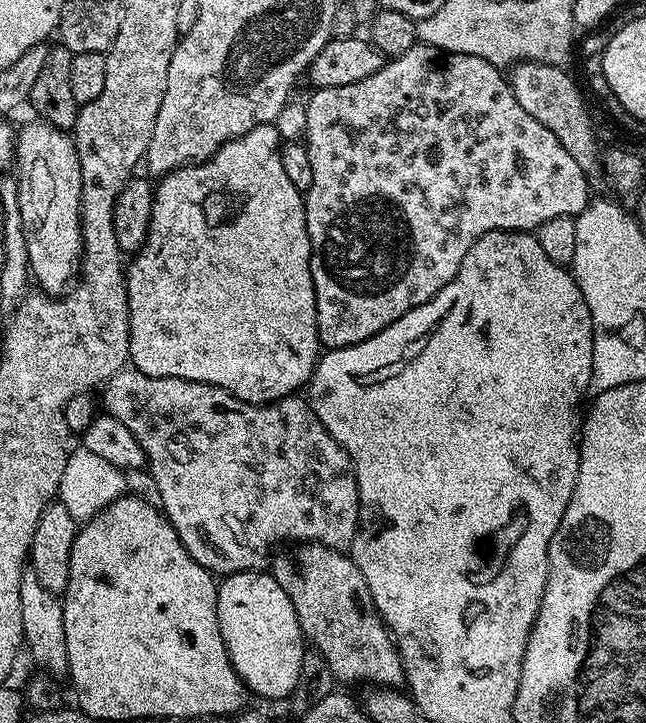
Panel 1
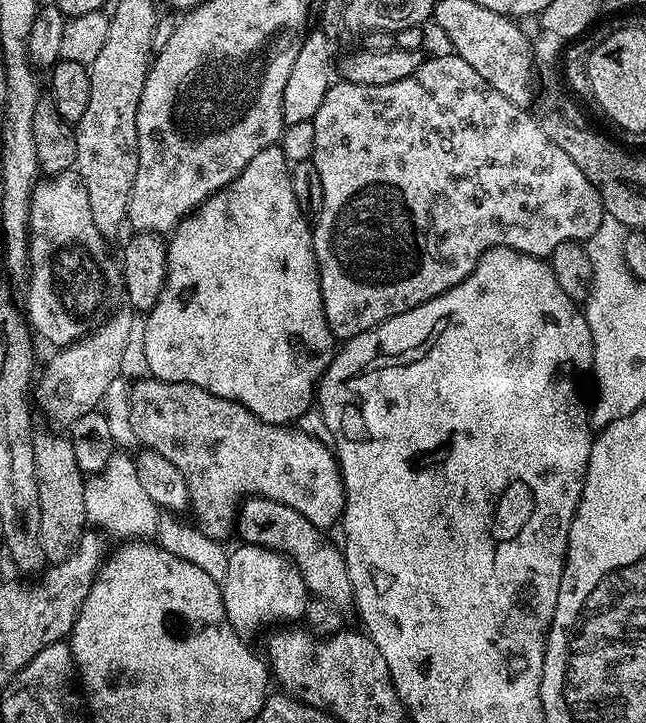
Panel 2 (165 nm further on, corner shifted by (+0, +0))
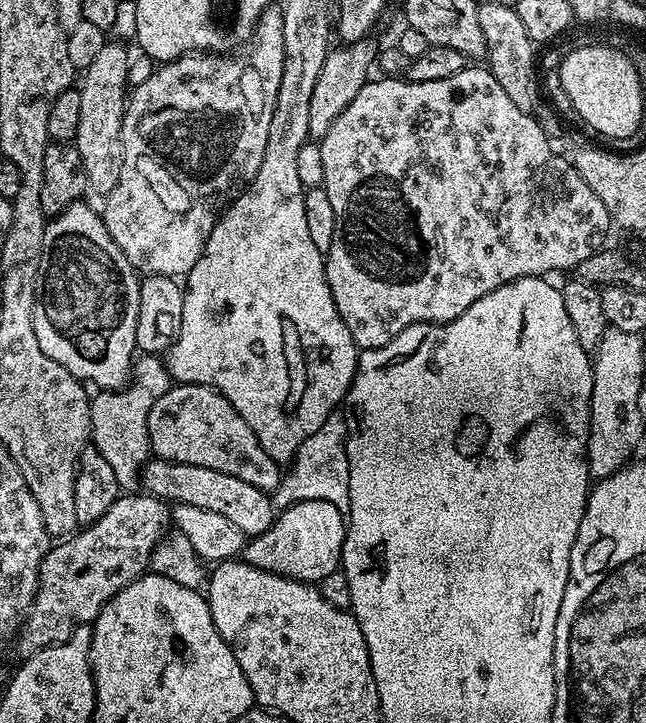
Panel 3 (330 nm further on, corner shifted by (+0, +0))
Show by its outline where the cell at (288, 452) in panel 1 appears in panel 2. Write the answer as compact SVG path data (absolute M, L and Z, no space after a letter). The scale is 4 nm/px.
M147 378L148 380L140 380L136 385L130 388L128 393L129 402L129 418L131 420L131 435L137 440L141 440L144 448L152 448L158 454L162 454L162 458L167 458L169 462L174 462L174 466L178 466L178 470L182 470L182 478L186 478L186 486L188 487L188 503L190 505L191 515L196 515L195 523L199 529L208 535L211 539L219 542L226 541L228 535L233 535L236 517L240 511L240 505L245 498L253 496L261 496L262 498L270 498L274 502L282 502L286 506L290 506L294 510L298 510L298 514L302 514L309 520L315 528L328 530L332 523L339 521L344 515L344 480L340 477L340 466L337 457L334 455L333 449L329 447L323 439L310 436L306 432L301 432L292 426L279 426L276 424L267 424L258 419L254 414L250 414L250 410L246 410L246 406L242 406L233 400L226 398L218 398L214 394L210 394L206 390L202 390L193 384L183 384L182 382L166 382L165 380L157 380L155 378Z

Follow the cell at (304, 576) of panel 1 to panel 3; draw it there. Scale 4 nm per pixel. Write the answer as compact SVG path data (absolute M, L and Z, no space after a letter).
M149 459L142 468L142 488L145 493L157 496L165 502L202 506L202 510L214 510L214 514L223 514L248 538L261 536L272 527L278 515L273 497L264 489L250 486L250 482L242 482L242 478L234 478L225 472L186 462Z

